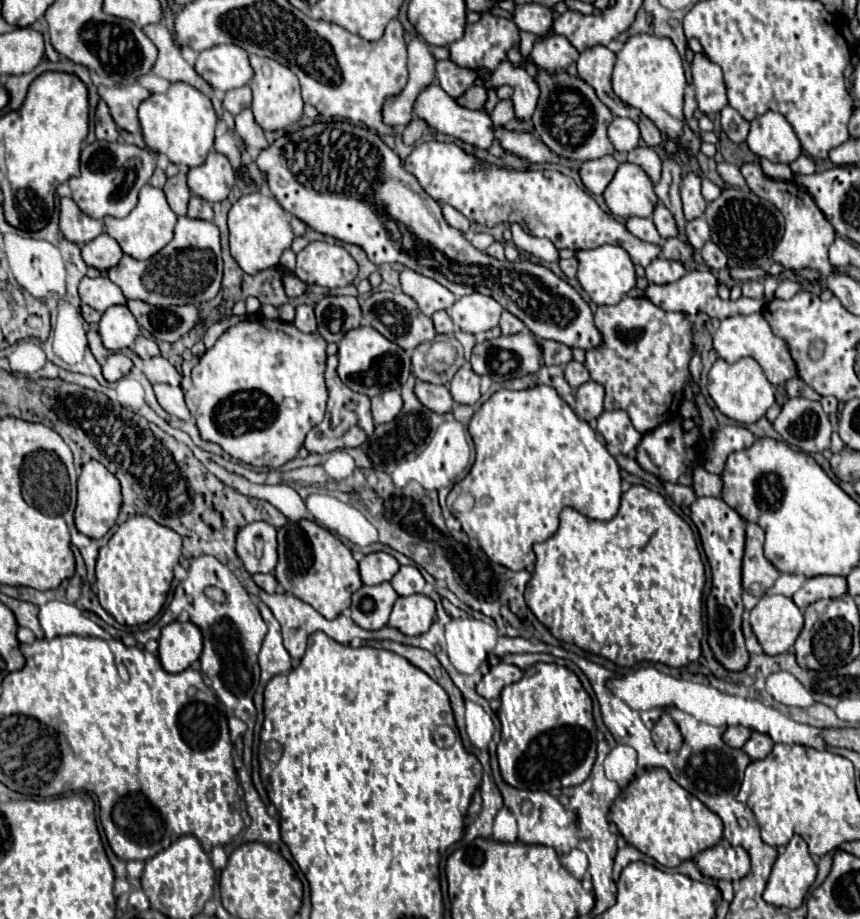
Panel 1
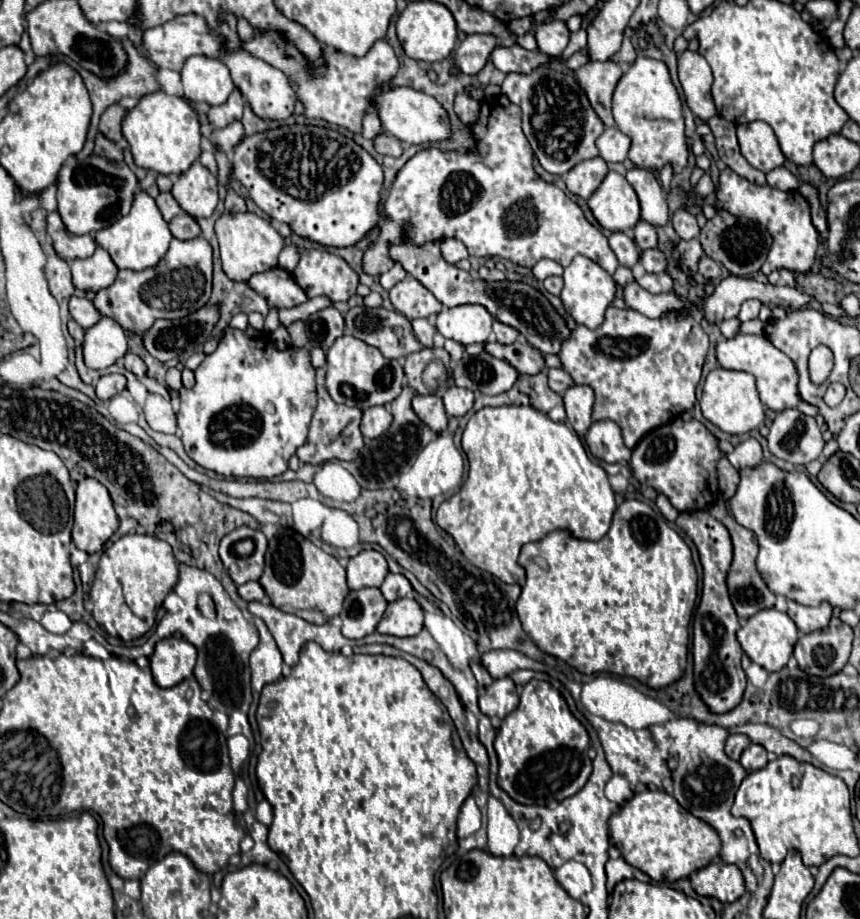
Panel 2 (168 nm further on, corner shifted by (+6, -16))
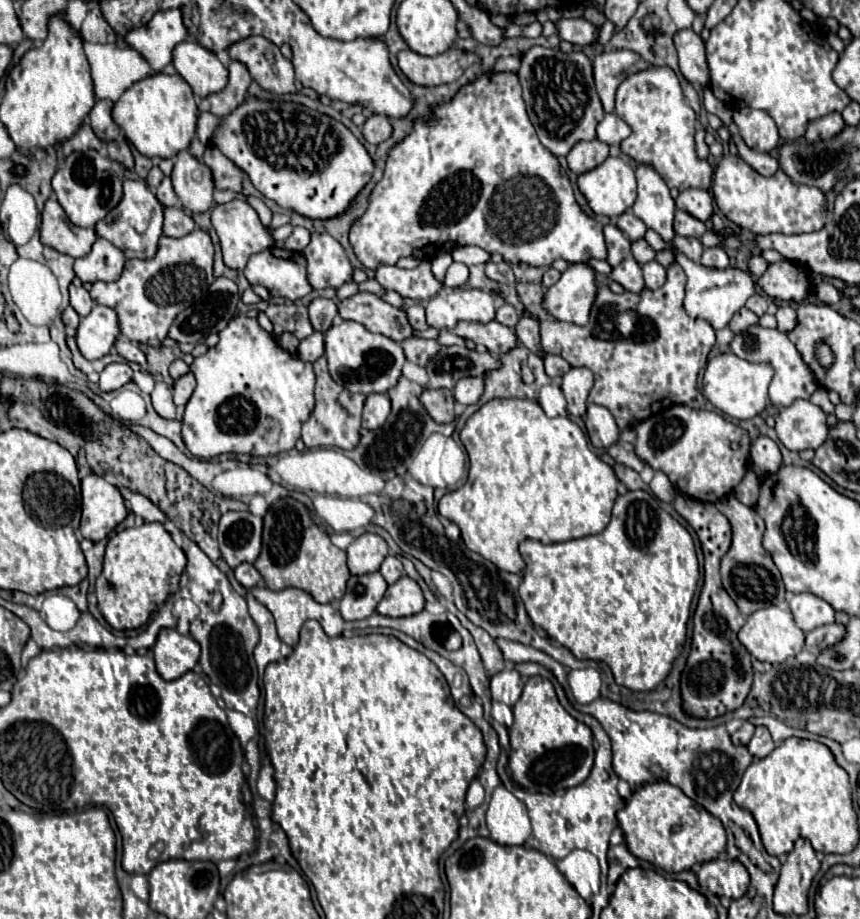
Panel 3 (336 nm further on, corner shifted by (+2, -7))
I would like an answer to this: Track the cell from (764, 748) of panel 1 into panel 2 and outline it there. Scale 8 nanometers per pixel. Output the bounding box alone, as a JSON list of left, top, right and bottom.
[741,744,769,772]

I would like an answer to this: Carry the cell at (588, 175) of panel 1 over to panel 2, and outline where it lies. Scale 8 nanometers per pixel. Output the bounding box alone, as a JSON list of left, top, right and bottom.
[565,158,607,200]

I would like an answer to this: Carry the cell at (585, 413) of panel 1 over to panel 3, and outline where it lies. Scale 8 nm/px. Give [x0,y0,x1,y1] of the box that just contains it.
[561,367,593,417]

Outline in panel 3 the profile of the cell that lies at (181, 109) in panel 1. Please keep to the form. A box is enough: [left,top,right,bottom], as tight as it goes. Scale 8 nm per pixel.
[113,73,197,157]

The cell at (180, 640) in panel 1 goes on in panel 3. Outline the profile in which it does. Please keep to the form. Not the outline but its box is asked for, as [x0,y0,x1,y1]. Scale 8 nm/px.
[151,629,199,681]

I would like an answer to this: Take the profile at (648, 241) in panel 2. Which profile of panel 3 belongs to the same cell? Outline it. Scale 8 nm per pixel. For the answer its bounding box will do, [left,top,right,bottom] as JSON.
[617,209,647,241]

